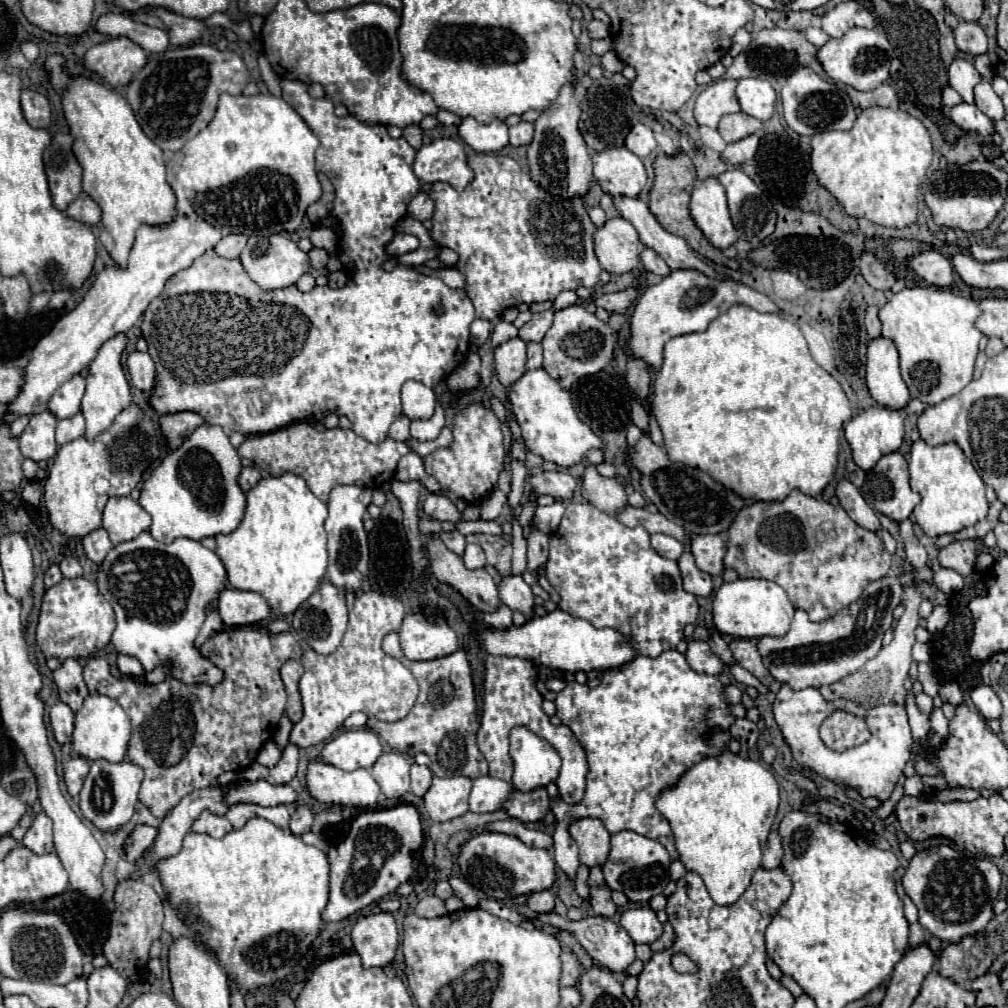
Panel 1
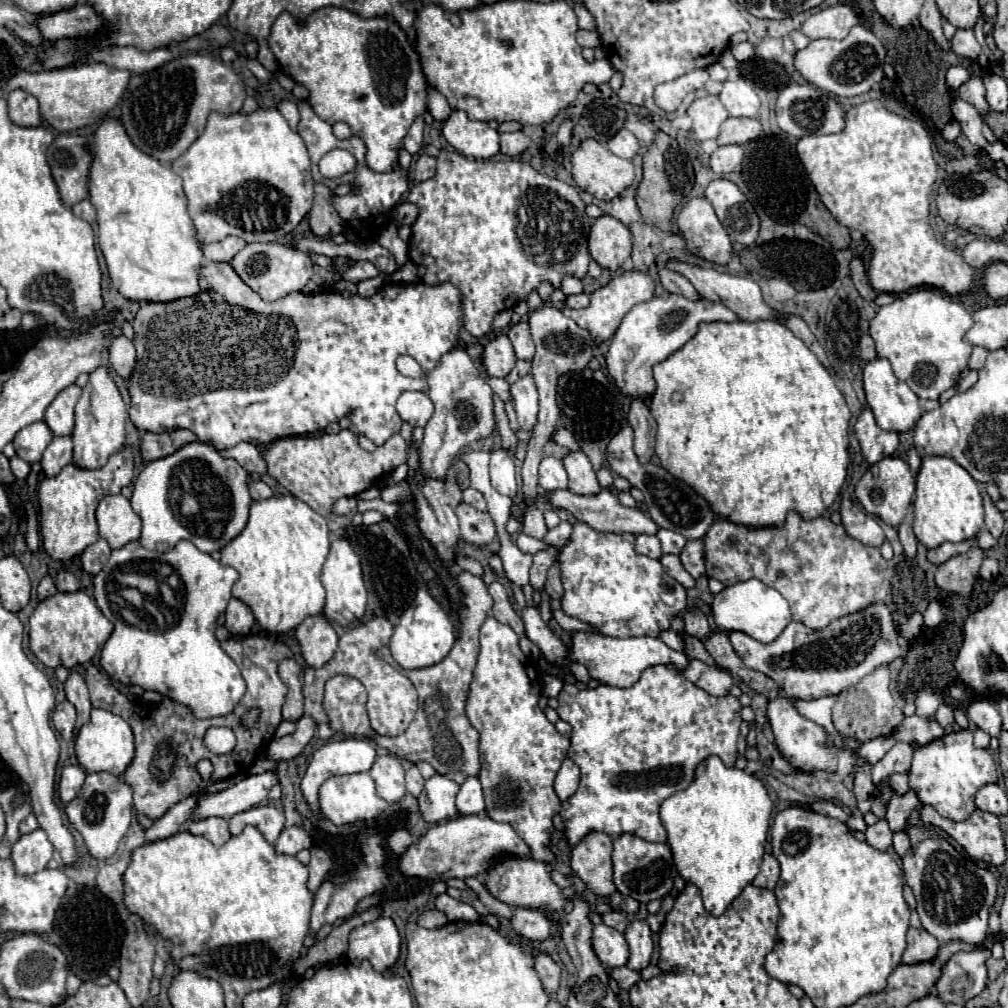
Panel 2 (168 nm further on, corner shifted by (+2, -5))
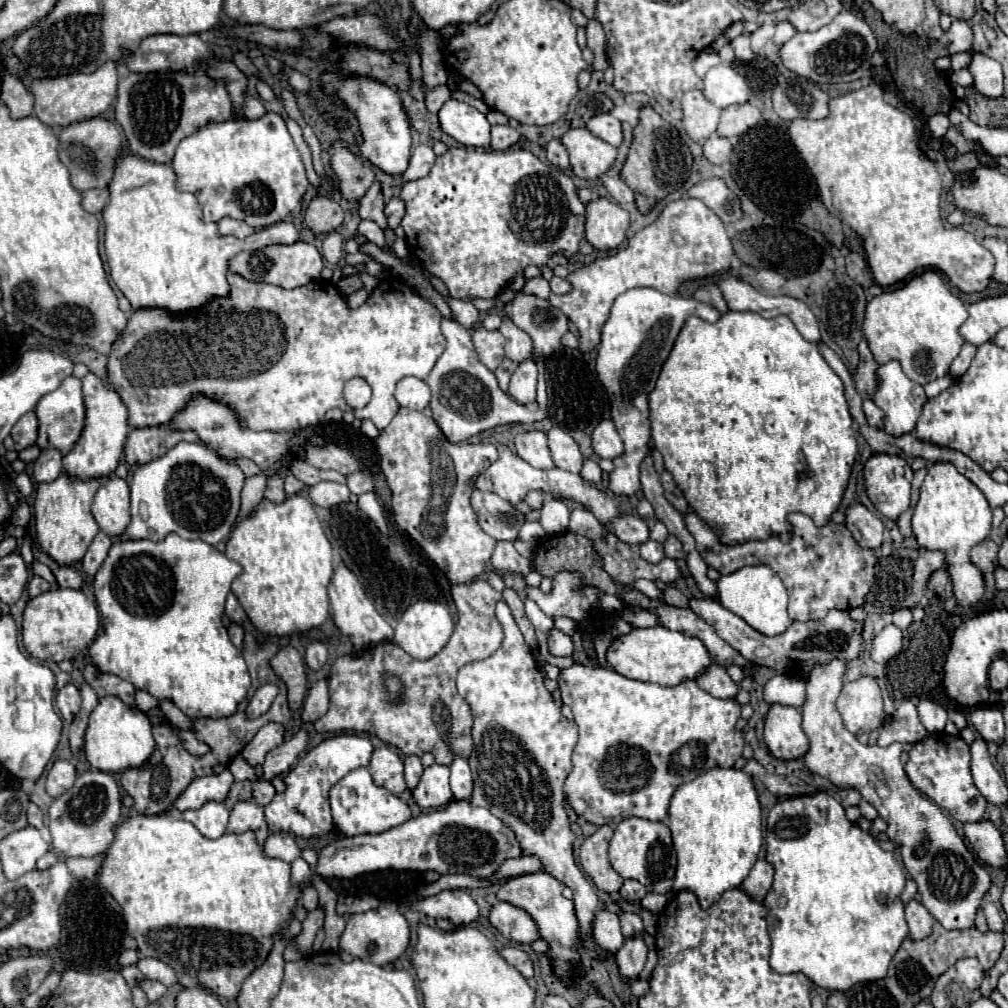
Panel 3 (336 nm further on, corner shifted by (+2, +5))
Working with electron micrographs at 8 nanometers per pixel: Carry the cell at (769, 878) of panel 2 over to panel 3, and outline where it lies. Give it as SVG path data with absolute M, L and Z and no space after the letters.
M757 860L749 876L743 880L741 890L757 902L763 902L773 884L773 866L767 860Z

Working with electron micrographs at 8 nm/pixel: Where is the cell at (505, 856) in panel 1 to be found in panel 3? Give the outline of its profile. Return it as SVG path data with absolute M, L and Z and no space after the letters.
M535 872L535 874L525 874L525 876L517 876L511 878L509 882L505 882L499 892L497 898L505 900L517 908L523 908L535 922L537 922L537 930L539 936L549 944L547 956L551 960L551 970L557 978L561 978L561 982L571 984L573 980L577 980L581 976L581 954L579 954L579 920L575 916L575 908L573 908L573 900L567 900L563 894L563 884L553 878L547 872Z

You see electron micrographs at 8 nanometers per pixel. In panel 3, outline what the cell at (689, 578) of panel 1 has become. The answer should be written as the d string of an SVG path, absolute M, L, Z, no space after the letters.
M649 540L649 542L643 542L639 544L639 550L641 550L641 556L651 562L651 564L657 564L665 558L663 554L663 544L661 542L655 542L655 540Z

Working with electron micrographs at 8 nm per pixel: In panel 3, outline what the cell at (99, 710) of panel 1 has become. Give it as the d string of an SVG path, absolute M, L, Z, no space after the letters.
M103 696L99 698L97 708L89 716L89 728L85 734L85 756L89 764L103 772L125 772L129 768L141 768L149 762L155 740L153 740L153 726L145 712L125 704L117 696Z

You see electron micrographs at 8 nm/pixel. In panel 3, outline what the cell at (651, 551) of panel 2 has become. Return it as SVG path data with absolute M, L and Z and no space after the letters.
M621 514L621 518L613 518L613 522L609 522L607 526L625 544L643 544L645 540L649 540L649 526L639 516Z

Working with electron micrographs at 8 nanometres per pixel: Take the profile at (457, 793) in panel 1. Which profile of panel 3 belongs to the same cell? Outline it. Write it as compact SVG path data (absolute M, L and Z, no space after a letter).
M441 764L425 768L417 788L413 790L413 798L421 808L441 808L449 804L453 798L449 788L449 768Z

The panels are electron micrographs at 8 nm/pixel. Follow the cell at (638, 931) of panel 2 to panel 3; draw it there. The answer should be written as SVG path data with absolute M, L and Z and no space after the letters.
M629 938L625 940L623 948L615 954L617 968L619 968L619 978L629 984L639 978L645 960L647 960L647 946L643 938Z

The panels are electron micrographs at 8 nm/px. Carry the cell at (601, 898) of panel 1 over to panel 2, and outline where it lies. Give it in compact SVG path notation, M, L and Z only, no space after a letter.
M611 910L611 912L603 912L601 918L603 918L603 924L607 924L607 926L619 930L619 932L625 932L627 922L629 922L627 916L625 916L623 912L615 912L615 910Z

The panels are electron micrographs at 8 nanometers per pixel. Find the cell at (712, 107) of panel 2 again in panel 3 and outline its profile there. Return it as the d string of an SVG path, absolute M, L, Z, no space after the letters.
M689 90L683 94L683 128L695 142L703 142L715 134L721 110L705 100L701 90Z

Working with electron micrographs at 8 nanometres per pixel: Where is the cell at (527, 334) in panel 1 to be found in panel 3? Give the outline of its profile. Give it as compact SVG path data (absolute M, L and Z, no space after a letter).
M509 318L503 320L499 332L505 336L505 358L513 362L523 362L533 356L533 340L527 332L517 328Z

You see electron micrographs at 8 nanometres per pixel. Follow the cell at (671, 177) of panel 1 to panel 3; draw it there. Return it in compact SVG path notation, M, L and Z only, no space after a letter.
M641 108L639 124L633 128L633 142L629 146L627 160L621 168L621 178L635 194L637 208L647 214L659 200L675 192L687 180L693 158L687 144L681 142L679 132L665 122L653 108Z

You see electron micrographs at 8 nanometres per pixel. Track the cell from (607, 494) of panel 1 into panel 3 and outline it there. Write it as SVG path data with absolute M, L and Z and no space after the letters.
M551 428L547 432L547 442L549 442L549 450L551 450L555 466L567 472L579 474L583 466L583 456L579 452L577 442L569 434L565 434L561 428Z

